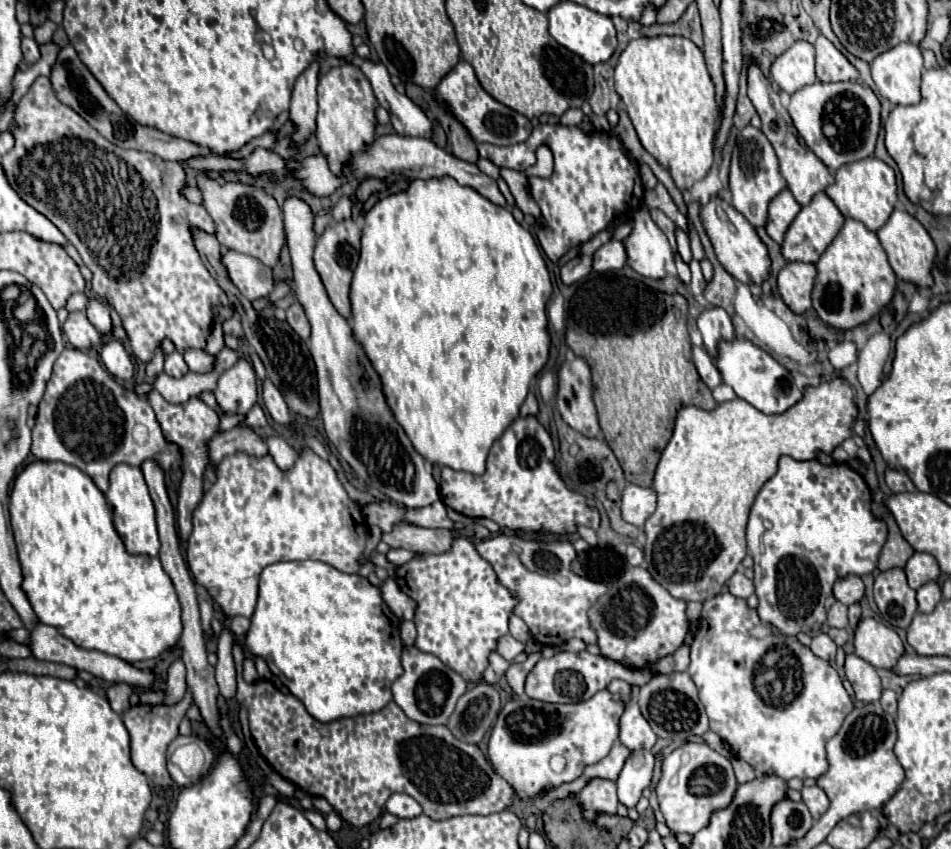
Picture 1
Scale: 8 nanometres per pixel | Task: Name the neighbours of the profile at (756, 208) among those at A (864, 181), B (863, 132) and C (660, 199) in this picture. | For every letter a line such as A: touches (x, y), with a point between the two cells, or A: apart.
A: apart
B: apart
C: apart

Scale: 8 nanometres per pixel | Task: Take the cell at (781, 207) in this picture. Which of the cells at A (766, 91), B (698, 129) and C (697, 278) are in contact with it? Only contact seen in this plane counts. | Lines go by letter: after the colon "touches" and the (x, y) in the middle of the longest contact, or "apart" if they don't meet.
A: touches (793, 196)
B: apart
C: apart

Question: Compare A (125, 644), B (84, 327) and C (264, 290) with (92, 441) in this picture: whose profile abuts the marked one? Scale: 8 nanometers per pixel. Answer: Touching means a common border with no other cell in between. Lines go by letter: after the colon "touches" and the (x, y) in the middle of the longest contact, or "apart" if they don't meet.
A: touches (75, 467)
B: touches (76, 348)
C: apart

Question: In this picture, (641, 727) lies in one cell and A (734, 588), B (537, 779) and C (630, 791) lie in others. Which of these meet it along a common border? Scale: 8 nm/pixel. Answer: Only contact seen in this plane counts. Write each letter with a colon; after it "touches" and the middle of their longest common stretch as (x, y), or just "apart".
A: apart
B: touches (619, 721)
C: touches (642, 749)

